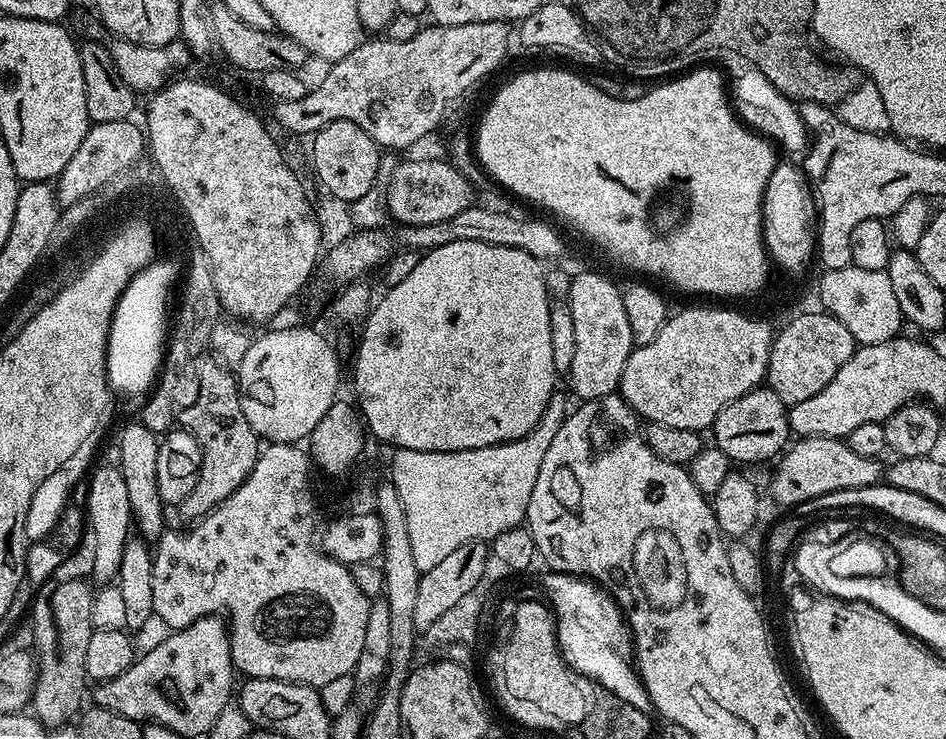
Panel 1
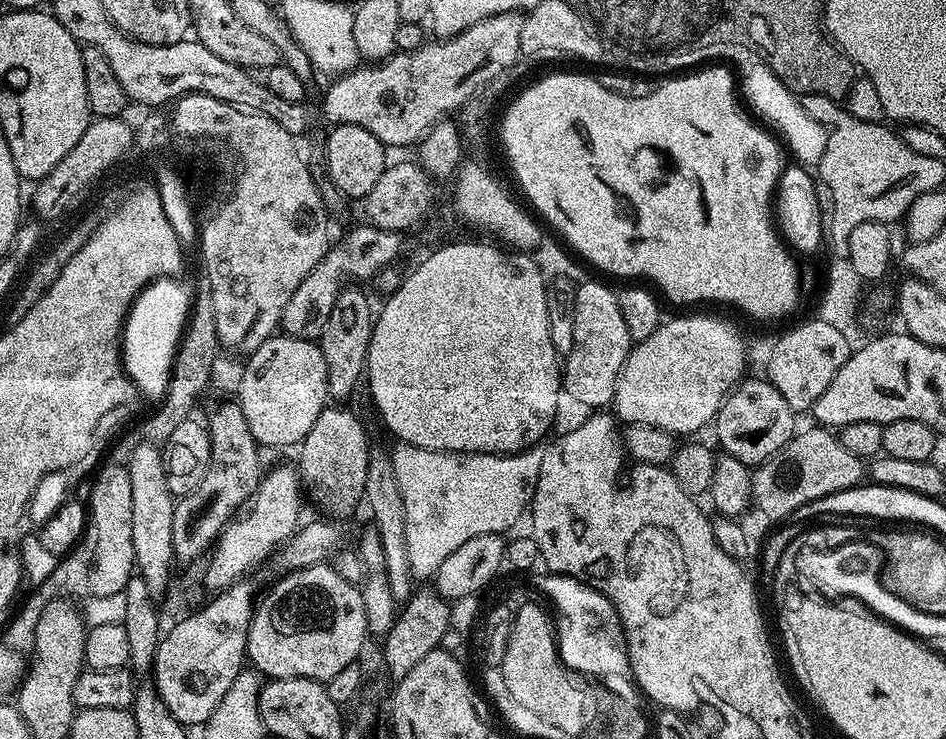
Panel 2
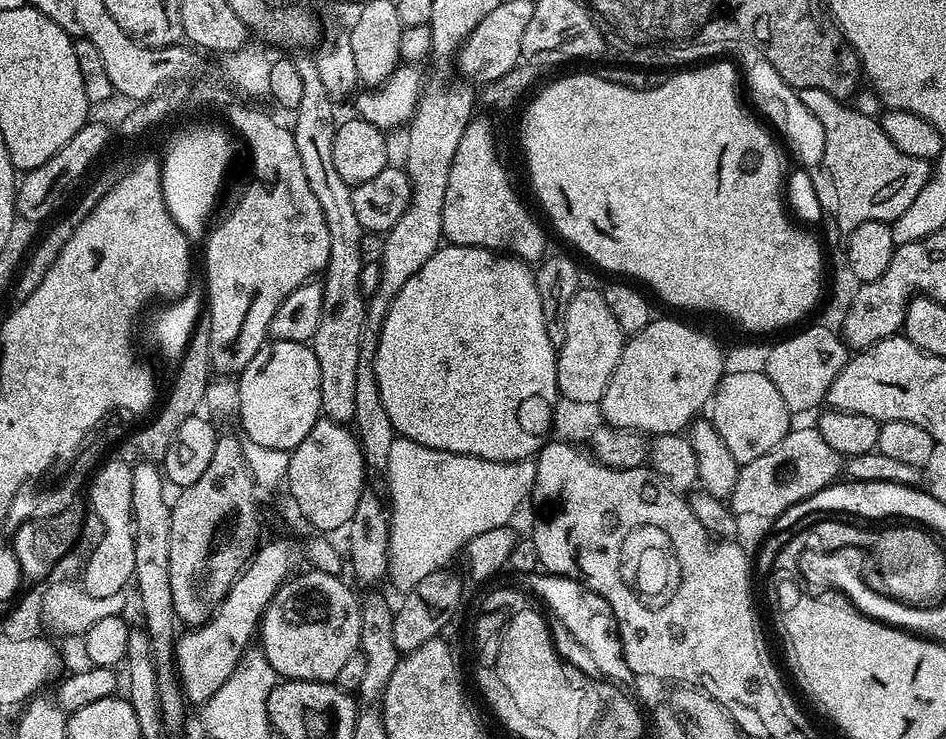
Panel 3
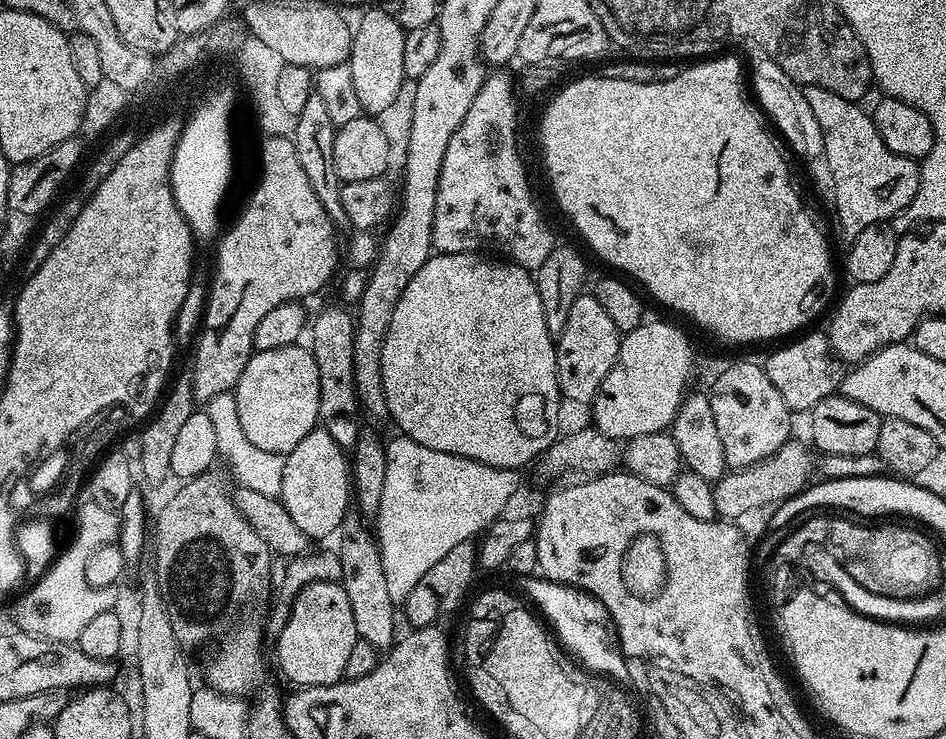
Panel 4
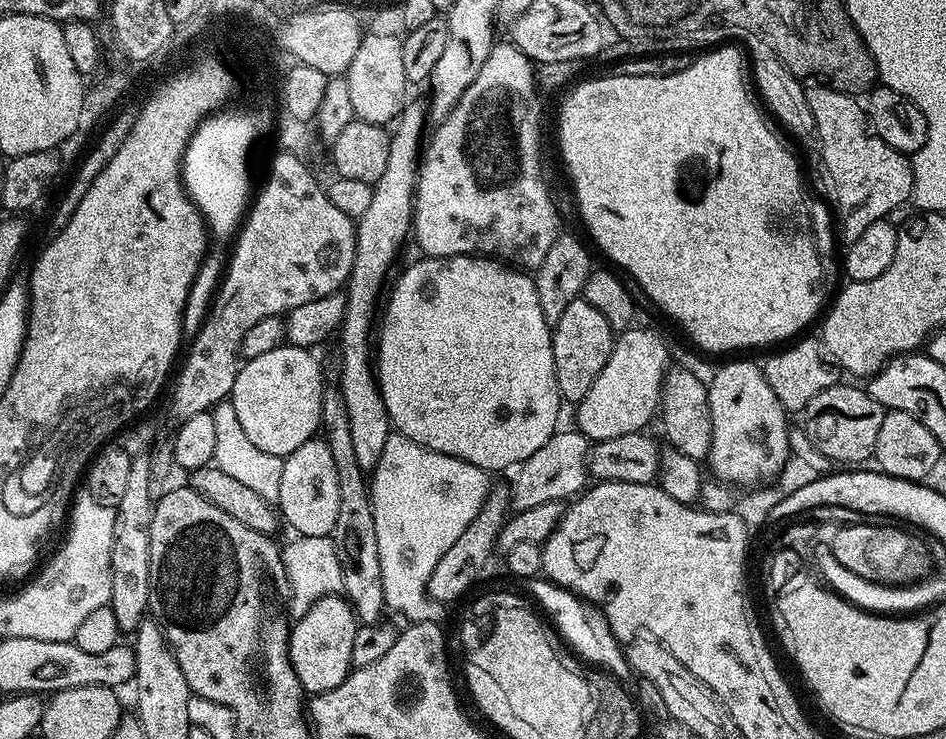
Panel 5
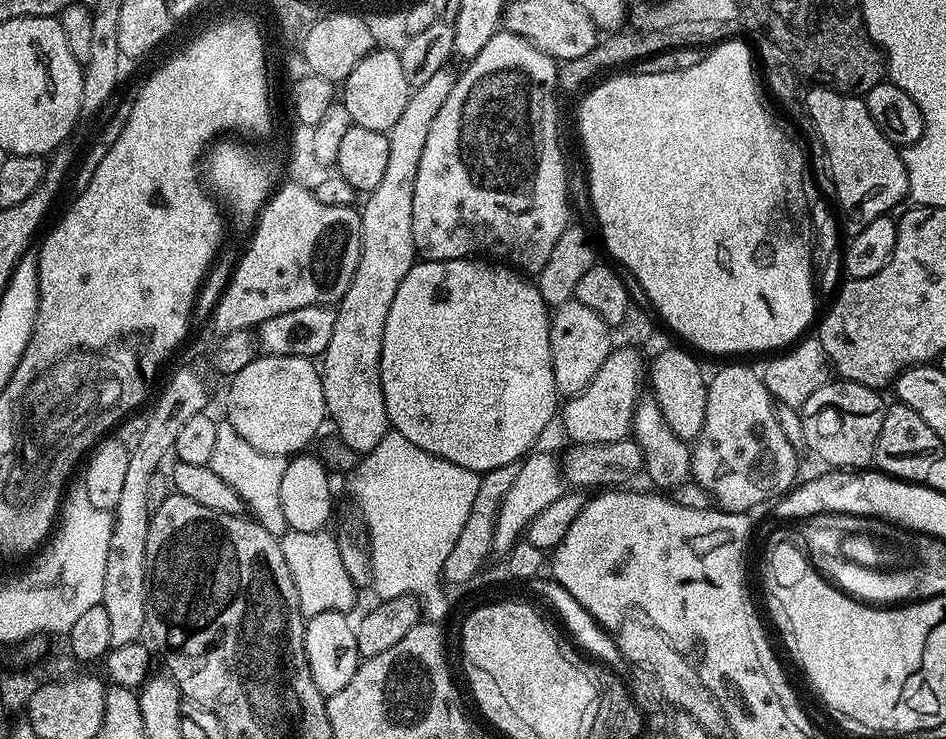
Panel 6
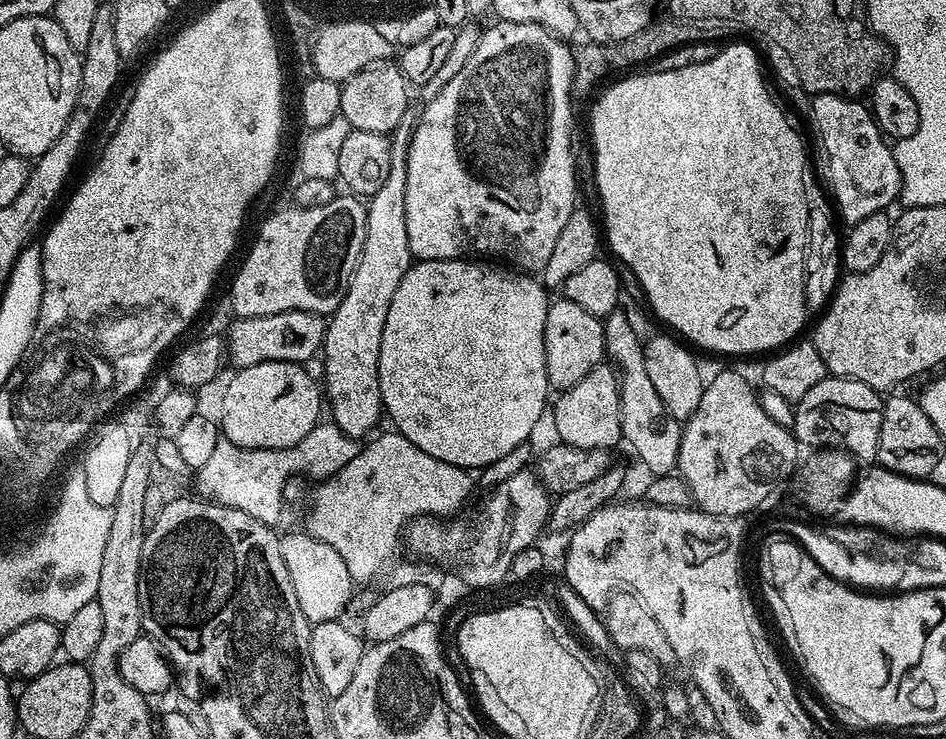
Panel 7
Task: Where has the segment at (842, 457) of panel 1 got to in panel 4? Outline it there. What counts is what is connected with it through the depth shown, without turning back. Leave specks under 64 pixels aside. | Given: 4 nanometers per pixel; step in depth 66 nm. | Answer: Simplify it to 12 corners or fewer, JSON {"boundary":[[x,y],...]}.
{"boundary":[[789,440],[762,462],[725,473],[712,494],[735,520],[806,488],[814,458]]}

